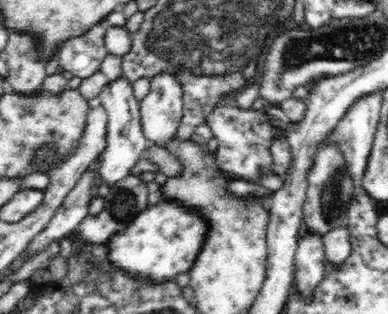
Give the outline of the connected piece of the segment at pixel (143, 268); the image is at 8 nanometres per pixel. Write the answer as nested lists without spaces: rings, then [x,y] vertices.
[[[164,199],[155,205],[149,205],[134,221],[114,233],[106,243],[109,261],[126,274],[144,278],[148,282],[164,283],[175,279],[179,273],[190,271],[203,249],[208,224],[196,210],[186,210],[174,200]]]

